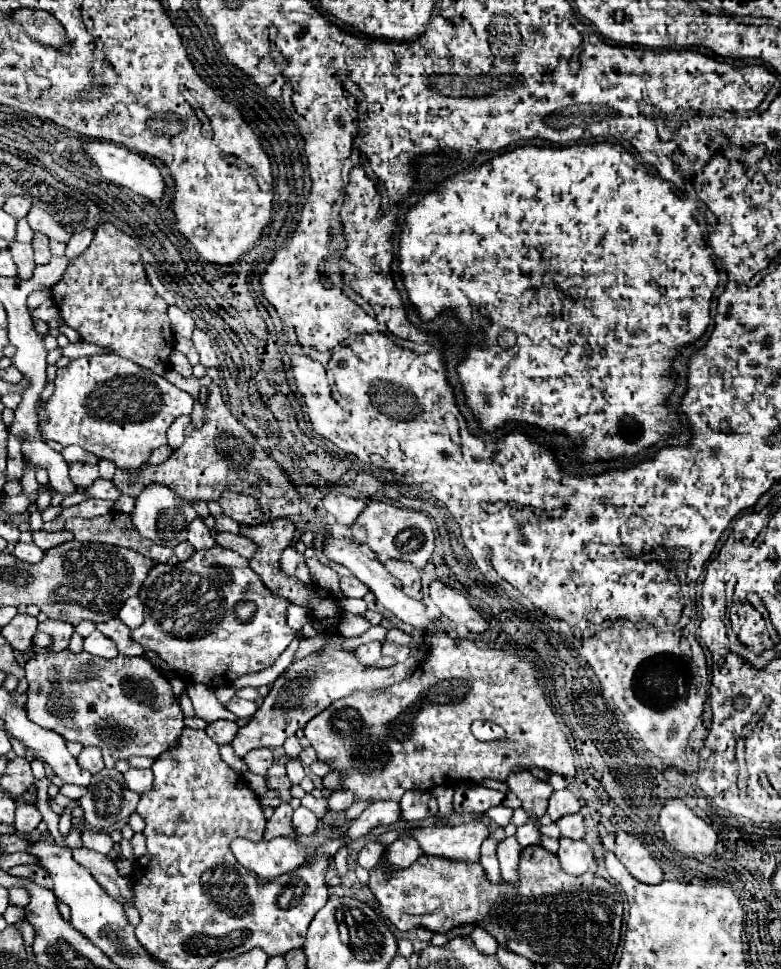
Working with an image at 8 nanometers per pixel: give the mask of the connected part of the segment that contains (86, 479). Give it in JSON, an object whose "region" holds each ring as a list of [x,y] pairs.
{"region":[[[76,462],[70,466],[70,480],[78,488],[88,488],[90,484],[94,484],[96,478],[98,478],[98,466],[94,466],[94,464]]]}

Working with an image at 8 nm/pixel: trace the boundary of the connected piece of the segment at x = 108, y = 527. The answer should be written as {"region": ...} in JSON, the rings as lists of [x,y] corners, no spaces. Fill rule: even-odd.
{"region":[[[112,509],[104,516],[98,518],[70,518],[66,522],[66,530],[74,534],[80,542],[102,542],[102,544],[114,544],[114,546],[126,546],[132,548],[148,558],[154,554],[154,544],[142,536],[138,536],[136,529],[132,530],[131,514],[116,512]]]}

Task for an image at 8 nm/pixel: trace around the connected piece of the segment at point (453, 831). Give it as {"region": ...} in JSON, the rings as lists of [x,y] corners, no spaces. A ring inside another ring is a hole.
{"region":[[[470,822],[462,826],[426,826],[414,830],[410,836],[418,840],[424,854],[438,856],[454,862],[478,862],[480,844],[488,838],[488,828],[482,822]]]}

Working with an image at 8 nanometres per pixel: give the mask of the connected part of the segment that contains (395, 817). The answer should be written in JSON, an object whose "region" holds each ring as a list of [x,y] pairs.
{"region":[[[380,800],[380,802],[372,802],[348,828],[348,836],[360,838],[362,834],[366,834],[370,828],[378,826],[378,824],[394,824],[402,820],[402,810],[400,804],[396,800]]]}

